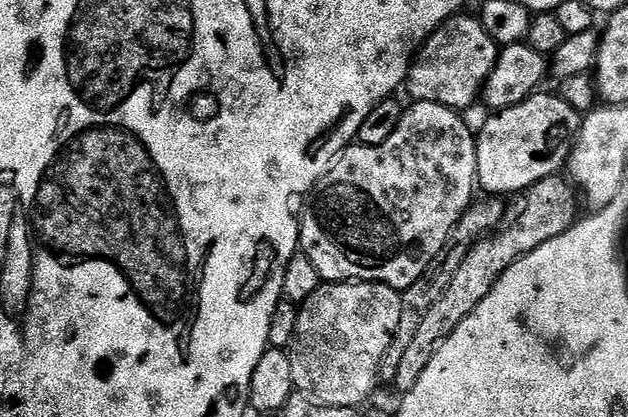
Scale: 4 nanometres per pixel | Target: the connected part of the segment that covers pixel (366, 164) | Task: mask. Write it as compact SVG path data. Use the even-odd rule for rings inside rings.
M411 102L403 110L400 117L400 125L396 125L396 130L392 132L392 137L384 141L384 145L364 145L358 143L351 145L330 164L330 167L308 193L305 200L306 212L300 215L300 251L316 265L320 277L327 283L344 283L347 281L361 281L363 283L383 283L399 293L407 291L420 277L424 277L424 269L436 261L440 249L444 249L444 241L448 241L448 233L460 221L463 213L470 208L470 204L476 198L476 184L478 174L476 173L476 135L465 123L463 116L459 112L448 109L444 105L435 103L415 103Z

